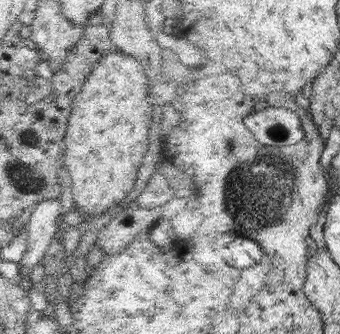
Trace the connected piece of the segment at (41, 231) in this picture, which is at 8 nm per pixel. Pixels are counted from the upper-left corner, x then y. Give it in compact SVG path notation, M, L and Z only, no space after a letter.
M59 198L47 199L35 206L28 223L27 249L19 261L21 275L30 275L33 268L41 263L45 252L57 232L57 218L61 215Z

